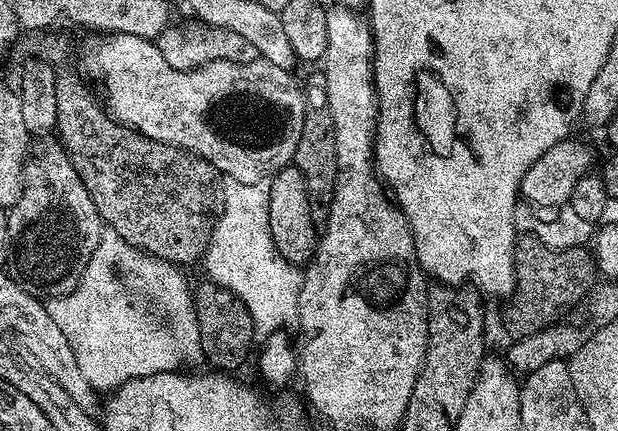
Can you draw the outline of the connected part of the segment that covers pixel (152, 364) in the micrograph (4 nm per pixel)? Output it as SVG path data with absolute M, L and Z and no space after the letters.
M109 230L103 231L100 242L80 278L80 282L68 294L53 297L46 304L48 314L52 314L52 322L60 326L64 334L116 334L120 336L120 348L116 354L110 354L110 360L104 368L98 368L88 382L99 394L109 394L124 382L155 376L161 372L179 371L189 360L203 359L198 315L194 309L192 284L186 281L181 267L170 264L155 256L141 252L136 246L124 242L120 234Z

